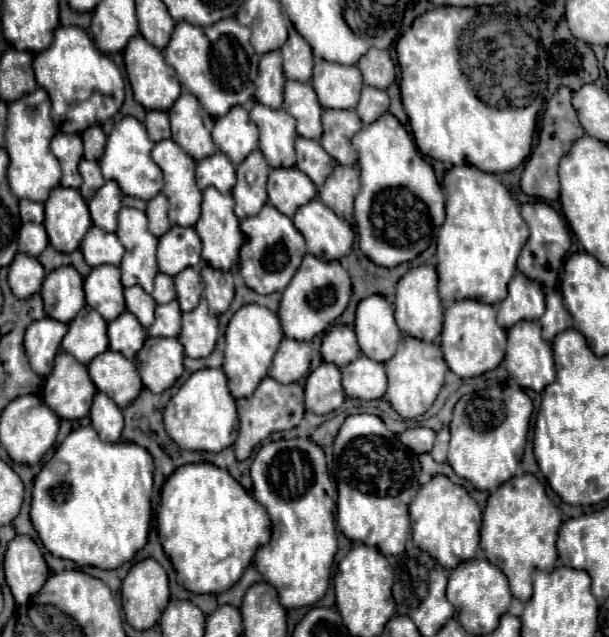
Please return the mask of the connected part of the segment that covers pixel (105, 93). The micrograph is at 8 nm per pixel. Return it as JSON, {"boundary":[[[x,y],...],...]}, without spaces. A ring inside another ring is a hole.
{"boundary":[[[57,27],[53,43],[49,49],[37,53],[33,69],[37,85],[51,97],[53,123],[61,133],[81,133],[81,129],[87,129],[89,125],[101,125],[123,105],[125,83],[117,65],[101,53],[79,27]]]}

